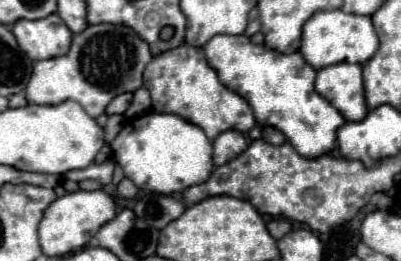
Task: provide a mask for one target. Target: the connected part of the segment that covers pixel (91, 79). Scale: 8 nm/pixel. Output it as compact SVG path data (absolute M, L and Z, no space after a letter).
M88 26L80 34L72 36L70 50L64 56L34 62L32 76L26 86L26 100L30 104L60 104L64 100L74 100L90 116L98 118L114 96L134 92L142 86L142 72L150 58L150 46L130 26Z

